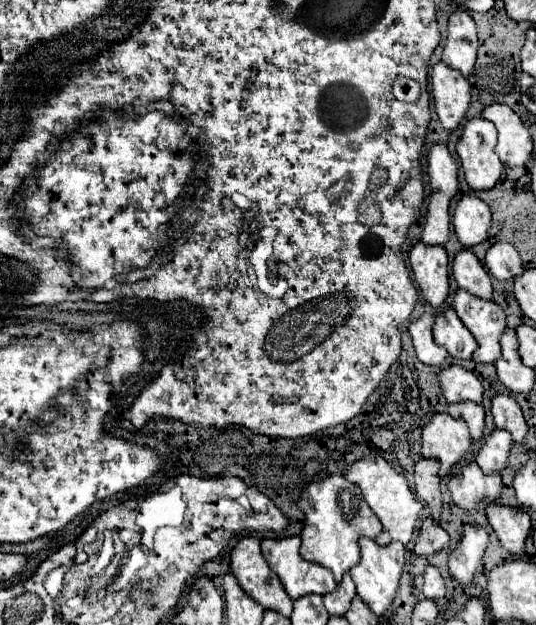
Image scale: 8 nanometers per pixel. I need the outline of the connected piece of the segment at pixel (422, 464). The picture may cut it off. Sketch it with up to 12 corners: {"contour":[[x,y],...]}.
{"contour":[[420,459],[414,467],[416,495],[440,519],[440,463]]}

